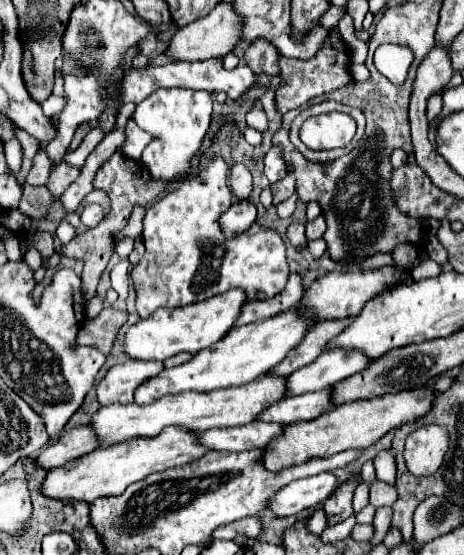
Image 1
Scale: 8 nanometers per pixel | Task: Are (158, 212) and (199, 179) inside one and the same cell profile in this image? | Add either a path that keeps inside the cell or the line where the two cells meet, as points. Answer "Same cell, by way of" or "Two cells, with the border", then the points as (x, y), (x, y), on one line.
Same cell, by way of (181, 197)

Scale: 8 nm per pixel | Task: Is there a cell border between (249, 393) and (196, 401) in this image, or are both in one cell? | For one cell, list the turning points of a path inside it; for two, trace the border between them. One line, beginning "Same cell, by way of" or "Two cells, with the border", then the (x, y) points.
Same cell, by way of (240, 403)

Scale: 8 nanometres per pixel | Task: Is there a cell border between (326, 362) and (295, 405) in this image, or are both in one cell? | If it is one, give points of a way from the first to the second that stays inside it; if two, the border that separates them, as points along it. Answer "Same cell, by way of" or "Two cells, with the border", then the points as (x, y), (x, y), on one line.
Two cells, with the border (287, 397), (299, 396), (308, 392), (315, 392), (318, 390), (323, 390), (324, 388), (333, 387)

